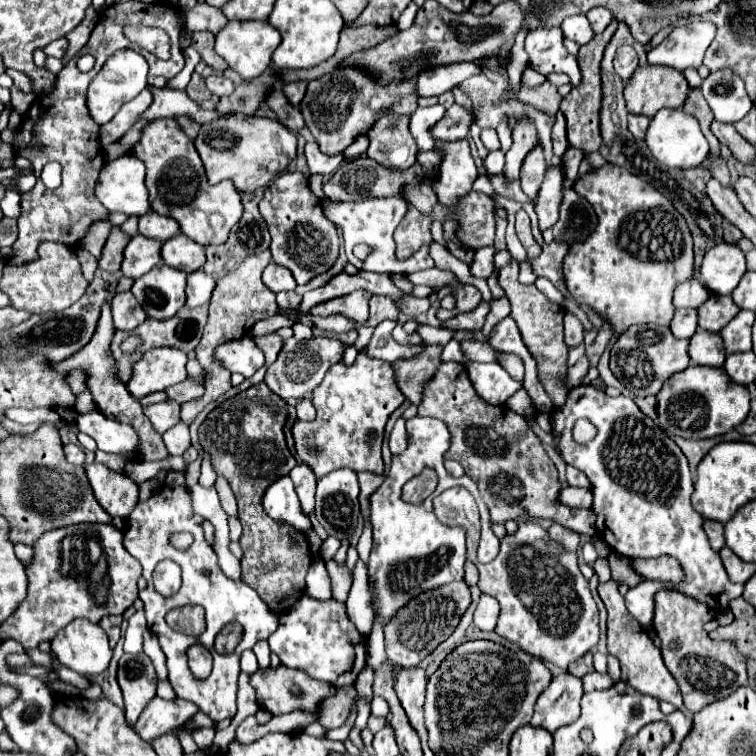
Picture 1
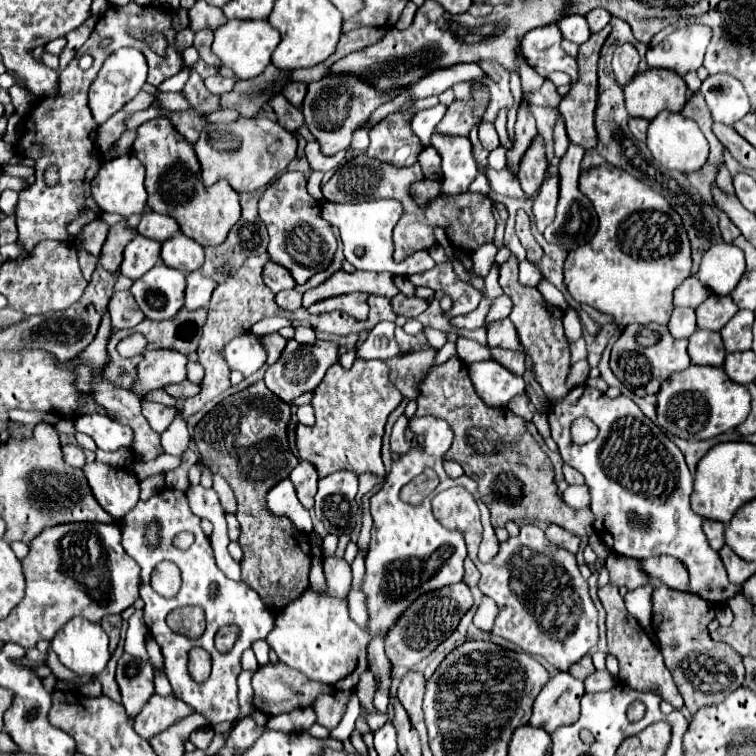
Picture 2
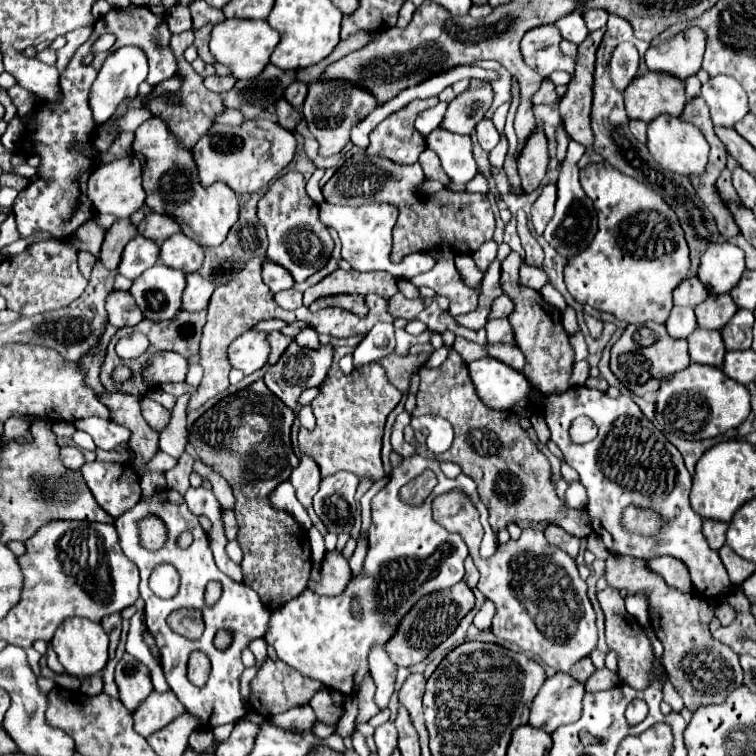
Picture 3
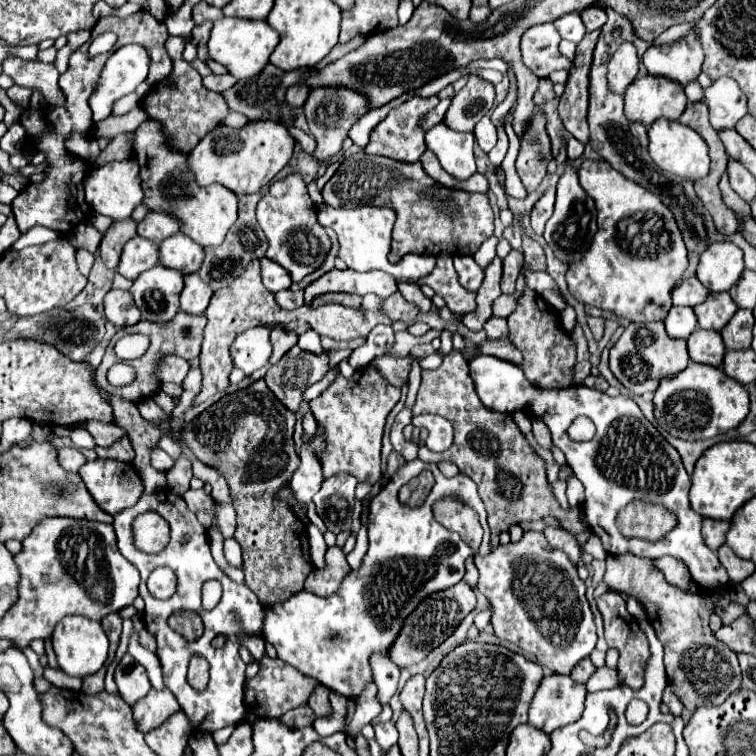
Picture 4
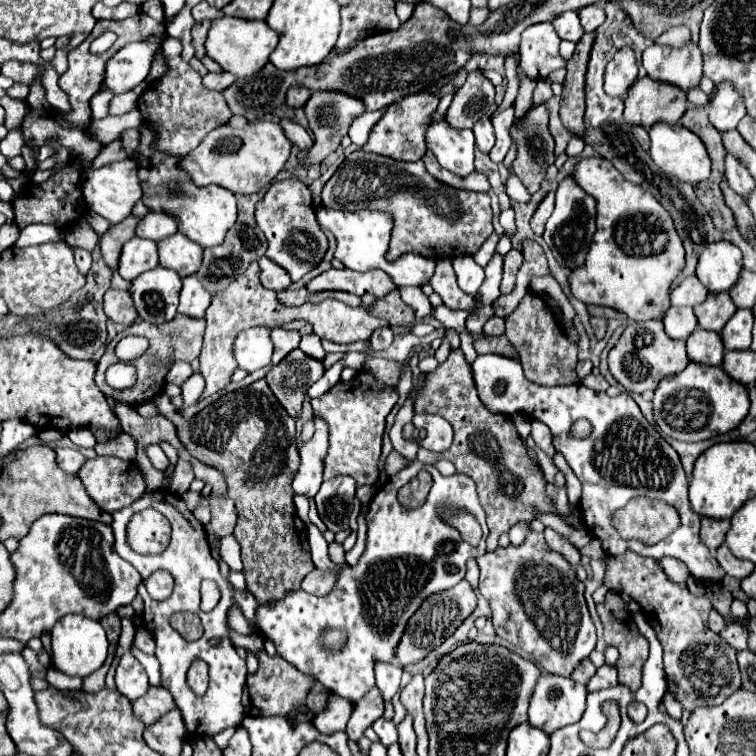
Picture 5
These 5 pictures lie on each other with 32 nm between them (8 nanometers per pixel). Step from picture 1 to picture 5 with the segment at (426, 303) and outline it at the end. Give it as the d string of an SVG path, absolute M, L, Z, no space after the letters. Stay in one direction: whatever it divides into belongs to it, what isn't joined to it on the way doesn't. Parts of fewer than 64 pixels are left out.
M394 290L390 292L386 298L378 300L376 306L374 306L374 314L380 316L380 318L386 318L390 320L390 326L396 326L396 324L404 324L404 326L412 326L416 316L414 316L414 310L402 302L400 298L400 292Z

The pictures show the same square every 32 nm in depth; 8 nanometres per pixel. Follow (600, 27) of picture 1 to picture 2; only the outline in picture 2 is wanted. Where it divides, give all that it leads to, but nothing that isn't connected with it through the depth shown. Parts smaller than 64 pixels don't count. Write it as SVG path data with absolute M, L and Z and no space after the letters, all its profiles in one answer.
M594 8L594 10L590 10L586 14L586 20L588 20L592 32L600 32L610 22L610 18L612 18L612 14L608 10L604 10L604 8Z

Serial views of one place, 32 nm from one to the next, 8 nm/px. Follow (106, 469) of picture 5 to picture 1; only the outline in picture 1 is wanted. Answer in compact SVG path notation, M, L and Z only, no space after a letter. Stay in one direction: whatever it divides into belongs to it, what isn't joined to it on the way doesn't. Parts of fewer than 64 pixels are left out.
M94 462L86 466L86 474L96 500L112 518L126 518L138 504L138 486L124 472L112 472L104 464Z

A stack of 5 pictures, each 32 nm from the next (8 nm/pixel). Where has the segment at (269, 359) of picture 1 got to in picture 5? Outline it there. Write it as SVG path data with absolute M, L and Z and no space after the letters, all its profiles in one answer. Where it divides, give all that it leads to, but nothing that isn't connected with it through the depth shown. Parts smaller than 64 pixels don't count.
M274 328L272 330L272 344L274 344L274 354L272 354L272 364L278 364L282 356L286 356L292 348L298 348L300 334L290 332L284 328Z

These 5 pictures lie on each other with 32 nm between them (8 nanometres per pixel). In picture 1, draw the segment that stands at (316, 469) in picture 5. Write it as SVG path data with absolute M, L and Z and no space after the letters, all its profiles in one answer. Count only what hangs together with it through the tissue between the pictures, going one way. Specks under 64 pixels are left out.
M298 464L298 468L292 468L290 476L294 480L294 488L296 488L296 494L300 498L304 514L312 514L314 492L316 492L316 476L312 474L312 470L306 464Z

